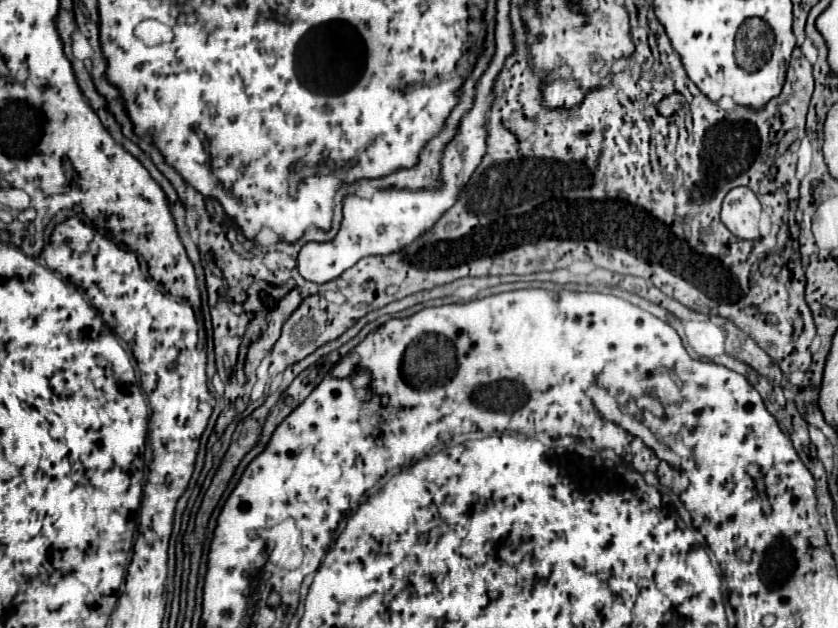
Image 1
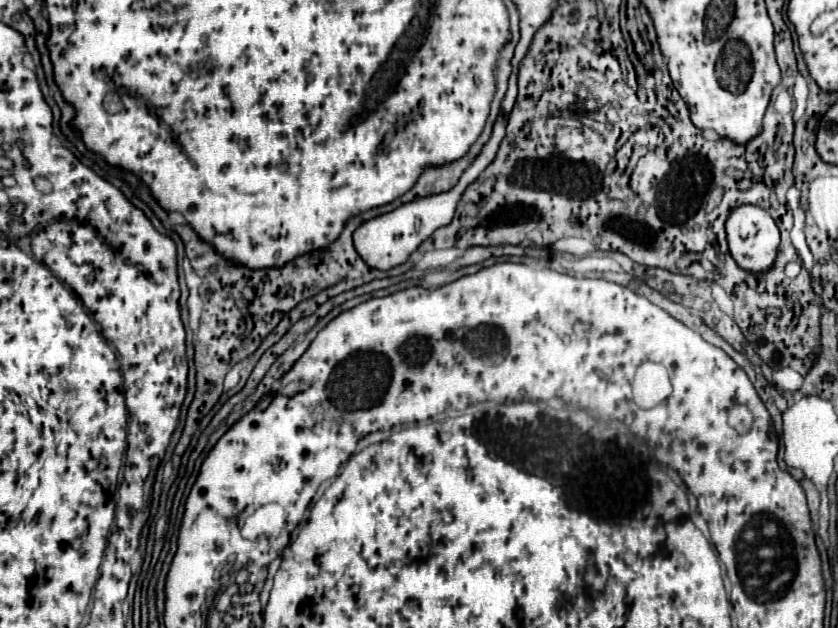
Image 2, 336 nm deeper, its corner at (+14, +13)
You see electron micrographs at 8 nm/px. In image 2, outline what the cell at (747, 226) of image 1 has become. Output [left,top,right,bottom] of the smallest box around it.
[726,206,780,272]

